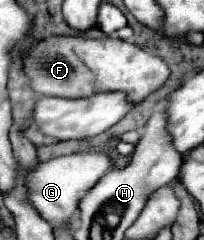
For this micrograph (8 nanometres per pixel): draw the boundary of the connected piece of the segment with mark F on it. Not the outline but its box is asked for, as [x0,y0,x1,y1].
[25,37,169,103]

